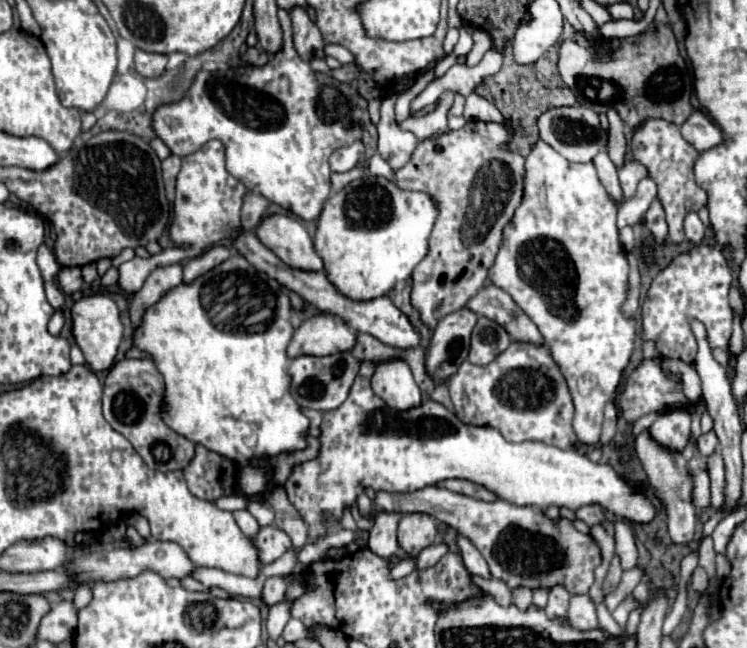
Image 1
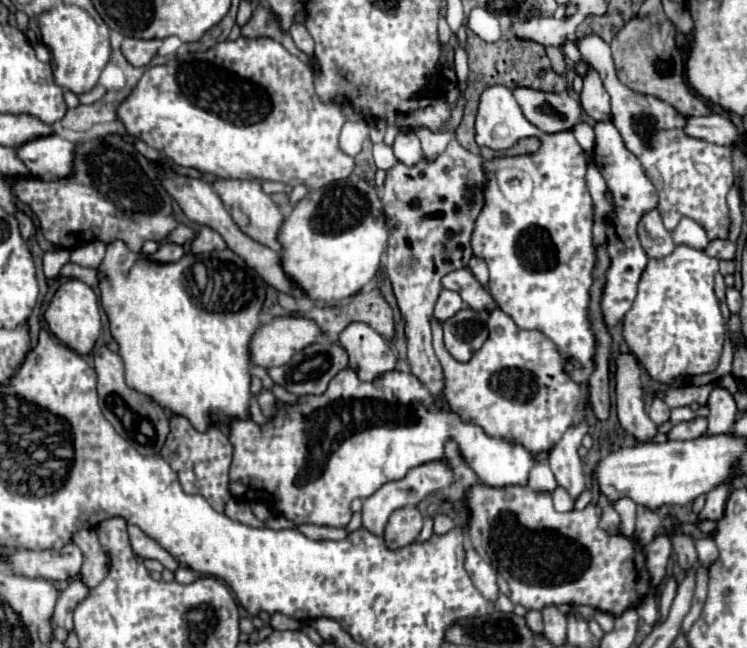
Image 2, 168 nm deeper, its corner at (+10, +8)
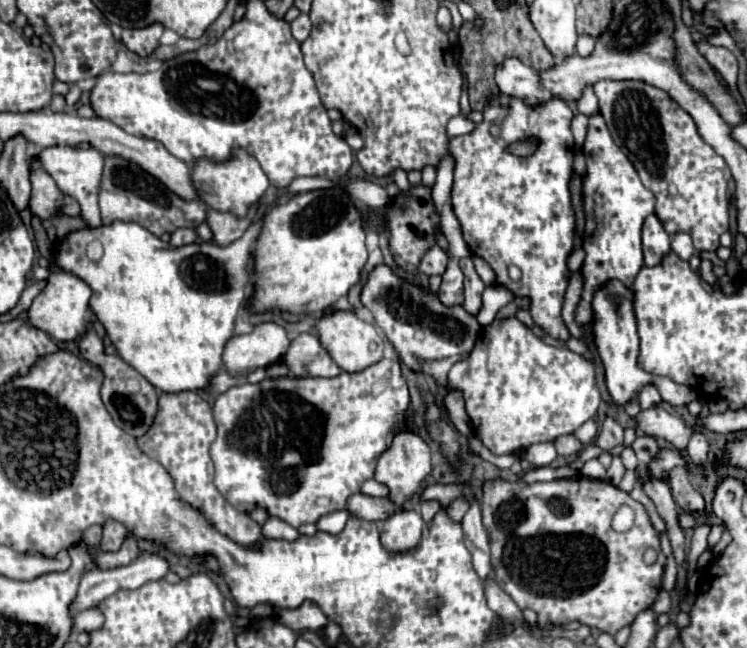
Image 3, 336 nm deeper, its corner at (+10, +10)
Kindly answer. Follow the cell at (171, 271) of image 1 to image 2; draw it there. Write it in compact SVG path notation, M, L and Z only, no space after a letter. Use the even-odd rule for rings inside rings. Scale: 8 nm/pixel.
M164 243L154 255L150 255L152 259L160 261L160 263L172 263L178 261L184 255L184 247L176 245L176 243Z

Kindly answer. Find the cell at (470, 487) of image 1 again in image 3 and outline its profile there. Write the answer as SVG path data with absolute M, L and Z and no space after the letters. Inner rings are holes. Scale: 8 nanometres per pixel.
M402 431L394 437L394 443L388 451L384 451L378 459L378 467L376 467L376 481L386 485L390 489L388 499L402 507L406 501L410 501L412 495L420 493L424 479L430 475L432 467L430 467L430 447L426 445L426 441L418 435L418 433L408 433Z

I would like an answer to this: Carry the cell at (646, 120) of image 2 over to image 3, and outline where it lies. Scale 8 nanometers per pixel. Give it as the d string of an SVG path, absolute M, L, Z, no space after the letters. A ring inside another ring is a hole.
M598 81L594 83L594 93L600 101L600 113L610 129L614 143L620 151L632 161L642 183L656 197L656 215L662 221L664 229L674 235L678 231L686 231L694 239L696 251L716 251L720 247L720 235L728 231L728 181L730 169L726 161L700 137L694 119L672 101L668 93L658 87L652 87L644 81ZM674 183L674 193L670 193L670 185Z

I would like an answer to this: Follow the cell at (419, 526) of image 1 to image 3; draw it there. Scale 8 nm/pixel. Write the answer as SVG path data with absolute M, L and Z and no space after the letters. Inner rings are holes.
M400 509L386 519L380 541L388 551L408 551L418 545L422 527L424 521L416 511Z

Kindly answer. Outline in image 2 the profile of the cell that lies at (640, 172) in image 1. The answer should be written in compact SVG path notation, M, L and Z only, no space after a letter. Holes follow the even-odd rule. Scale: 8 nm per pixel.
M600 121L594 125L596 133L596 145L594 145L594 163L598 171L602 173L608 191L612 195L612 211L606 217L606 251L610 257L610 267L606 271L606 285L602 291L602 317L606 327L614 327L622 323L624 315L632 307L632 299L636 297L636 287L640 281L640 275L648 263L648 257L640 245L636 227L644 213L656 209L658 205L658 191L652 185L652 181L644 175L640 161L624 147L624 141L620 139L620 133L610 121Z

